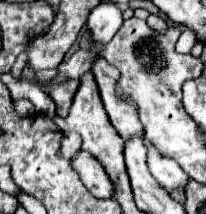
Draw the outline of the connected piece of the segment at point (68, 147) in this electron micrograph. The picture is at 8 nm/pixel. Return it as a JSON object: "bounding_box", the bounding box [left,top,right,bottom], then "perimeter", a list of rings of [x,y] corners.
{"bounding_box":[60,134,82,160],"perimeter":[[[72,134],[72,136],[64,136],[64,138],[62,138],[62,150],[60,150],[60,156],[64,156],[66,160],[74,158],[76,152],[80,152],[80,150],[82,150],[80,136],[76,138],[76,134]]]}

